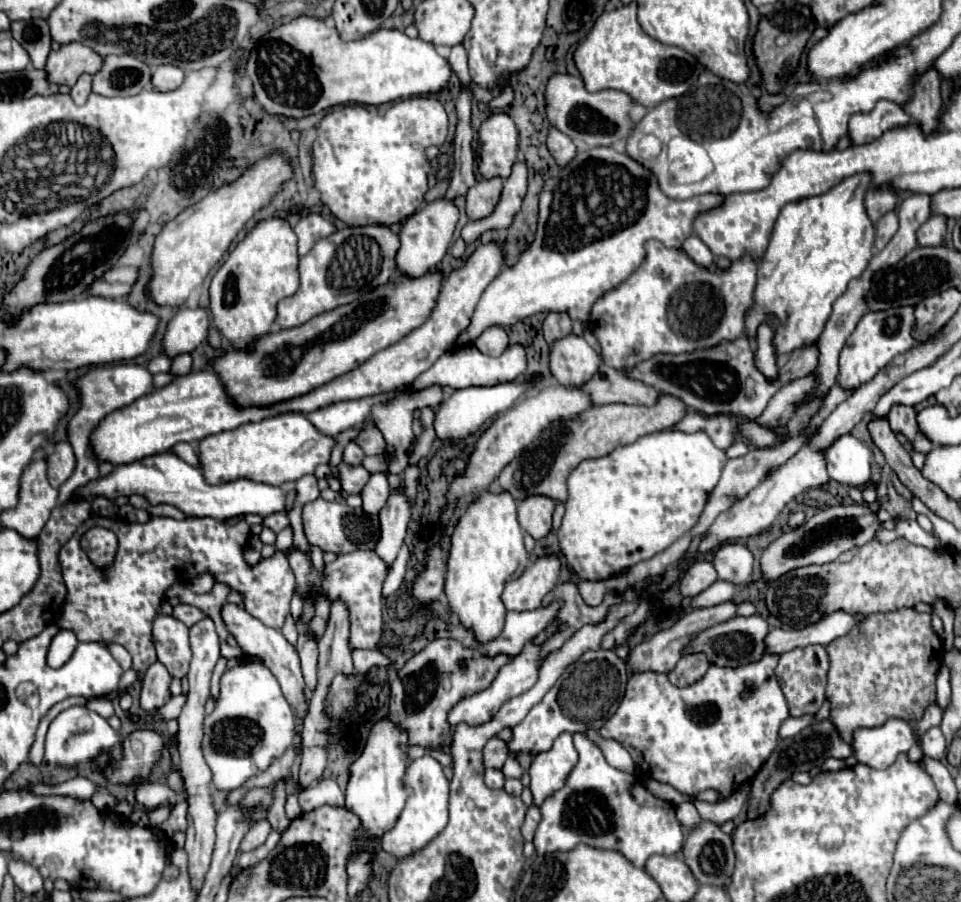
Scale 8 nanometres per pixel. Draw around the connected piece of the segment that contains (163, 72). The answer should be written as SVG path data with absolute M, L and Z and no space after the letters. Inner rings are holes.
M164 65L156 67L152 73L152 87L156 87L156 91L174 91L176 87L180 87L182 81L184 81L184 71L180 67Z

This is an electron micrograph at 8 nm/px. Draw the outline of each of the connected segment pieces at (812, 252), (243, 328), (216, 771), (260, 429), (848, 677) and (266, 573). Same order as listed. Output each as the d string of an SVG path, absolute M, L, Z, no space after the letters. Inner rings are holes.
M858 173L822 195L790 203L782 209L758 267L754 307L746 315L750 339L754 339L756 327L768 321L770 315L782 321L774 337L778 355L796 351L800 345L814 343L820 337L834 301L844 295L854 277L860 277L872 257L874 223L864 205L870 185L872 175Z
M266 219L260 221L228 255L222 267L216 271L210 285L210 311L214 315L214 327L222 337L230 341L234 349L248 351L250 345L268 335L276 325L276 305L280 299L290 297L298 291L300 275L298 275L298 253L296 253L296 235L286 219Z
M248 657L228 669L220 679L220 697L210 715L204 717L202 753L212 769L212 783L220 791L232 791L250 777L268 769L292 745L288 715L280 715L280 685L258 657Z
M282 413L260 423L246 423L238 429L204 437L198 447L198 459L206 483L220 485L232 479L256 479L256 483L278 487L328 463L332 447L334 439L322 435L302 413Z
M904 607L890 613L874 613L868 615L864 623L856 623L856 627L844 635L834 639L828 645L830 655L830 671L828 671L828 687L826 695L832 701L832 721L842 735L844 741L852 741L852 733L860 727L878 727L888 719L904 719L918 721L924 711L936 703L936 673L940 669L940 659L944 657L942 641L934 633L930 625L930 613L916 613L912 607Z
M90 517L76 529L72 539L60 551L62 577L68 587L68 595L58 627L74 631L78 641L120 643L130 651L134 659L134 671L144 673L152 663L156 663L152 619L164 599L166 589L178 579L188 581L200 573L210 571L216 581L222 581L244 593L244 605L250 615L268 627L280 629L284 619L290 615L294 573L288 565L288 557L282 551L276 551L276 555L270 559L262 559L256 567L248 567L242 557L248 535L250 525L246 521L240 521L240 525L234 527L226 527L222 521L208 517L190 517L184 521L152 517L148 523ZM94 525L106 527L118 537L118 553L112 567L108 569L96 569L88 555L80 549L80 537Z

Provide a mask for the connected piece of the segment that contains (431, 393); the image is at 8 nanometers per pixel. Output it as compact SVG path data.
M428 387L428 391L416 391L412 395L400 395L388 403L380 403L372 409L372 419L386 443L394 447L396 455L388 467L390 473L404 473L408 467L406 449L410 447L412 433L412 413L414 409L424 409L426 405L438 405L444 399L442 387Z

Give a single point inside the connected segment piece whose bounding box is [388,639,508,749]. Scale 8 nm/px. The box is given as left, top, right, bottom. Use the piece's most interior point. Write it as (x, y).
(431, 683)

